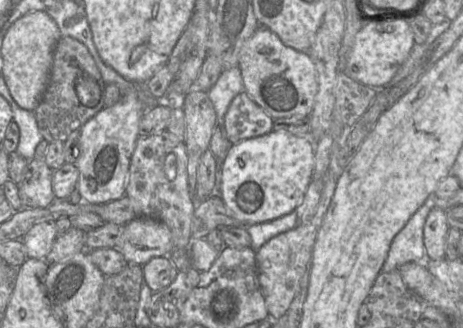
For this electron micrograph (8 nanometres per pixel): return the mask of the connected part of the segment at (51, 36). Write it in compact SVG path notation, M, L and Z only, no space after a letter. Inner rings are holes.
M32 11L19 18L8 30L2 45L2 75L16 103L25 110L35 111L48 86L53 54L62 37L55 20L44 11Z

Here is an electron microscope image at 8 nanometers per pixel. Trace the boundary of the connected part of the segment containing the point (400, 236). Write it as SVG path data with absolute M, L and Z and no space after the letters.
M428 199L393 238L381 272L399 270L406 263L422 263L426 260L423 230L435 199Z

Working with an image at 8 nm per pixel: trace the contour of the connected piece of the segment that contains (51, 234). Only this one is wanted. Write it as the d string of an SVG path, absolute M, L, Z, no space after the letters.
M45 219L36 223L22 238L27 258L45 259L58 235L57 220Z

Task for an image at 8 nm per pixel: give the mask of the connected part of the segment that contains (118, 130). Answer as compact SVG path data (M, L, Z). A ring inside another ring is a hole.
M136 92L124 93L113 106L105 107L80 129L80 155L73 163L78 171L77 190L85 202L104 204L122 198L132 154L139 139L139 124L147 111Z

